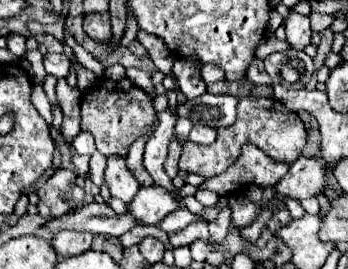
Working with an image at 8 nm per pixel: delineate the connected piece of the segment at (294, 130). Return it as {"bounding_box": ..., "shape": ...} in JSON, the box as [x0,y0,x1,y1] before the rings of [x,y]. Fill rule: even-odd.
{"bounding_box":[180,98,306,180],"shape":[[[240,98],[240,108],[238,108],[238,120],[230,128],[218,130],[218,138],[210,146],[186,142],[184,152],[180,158],[180,170],[188,170],[194,174],[204,176],[206,180],[212,176],[218,176],[240,156],[240,148],[244,144],[254,144],[268,152],[268,156],[280,160],[280,162],[294,162],[300,154],[302,148],[306,146],[306,128],[304,122],[298,118],[298,114],[286,110],[278,100],[274,98]]]}

